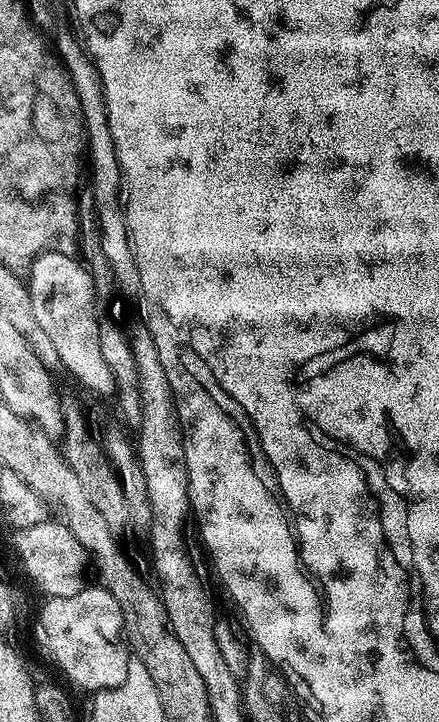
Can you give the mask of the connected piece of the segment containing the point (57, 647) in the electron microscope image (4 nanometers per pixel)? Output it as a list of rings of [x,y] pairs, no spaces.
[[[85,586],[73,597],[54,597],[43,601],[36,616],[36,644],[44,656],[49,656],[64,671],[64,676],[72,684],[85,688],[89,694],[106,692],[110,688],[122,686],[130,663],[130,648],[124,635],[123,616],[119,603],[111,594],[99,586]]]

